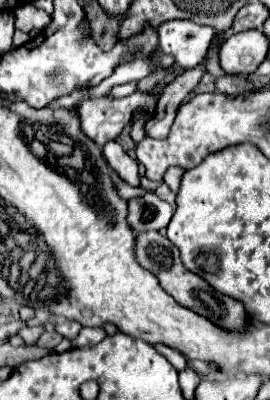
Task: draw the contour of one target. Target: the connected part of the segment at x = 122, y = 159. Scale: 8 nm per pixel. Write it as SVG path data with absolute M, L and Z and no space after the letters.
M112 140L110 144L104 146L104 158L112 166L112 170L120 176L120 180L124 180L130 186L140 186L138 162L132 160L116 140Z

